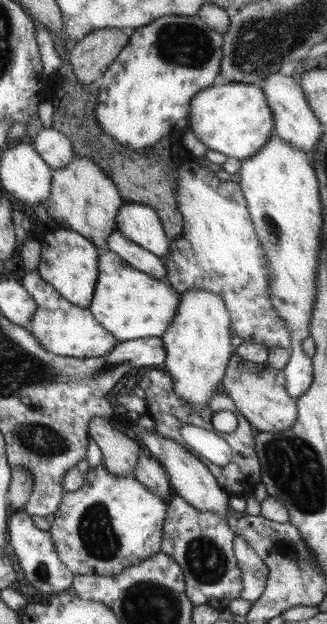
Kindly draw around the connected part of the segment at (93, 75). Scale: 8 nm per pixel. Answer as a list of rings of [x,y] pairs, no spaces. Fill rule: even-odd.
[[[96,28],[69,47],[68,60],[81,84],[97,83],[130,39],[129,31]]]

